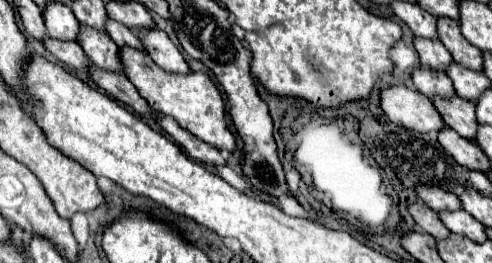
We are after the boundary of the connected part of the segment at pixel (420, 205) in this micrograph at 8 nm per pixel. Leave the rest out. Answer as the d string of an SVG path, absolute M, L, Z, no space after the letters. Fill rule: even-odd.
M422 200L410 204L410 206L408 206L408 212L410 212L410 216L414 218L414 222L416 222L424 232L432 234L436 240L450 236L450 232L448 232L448 230L444 228L444 224L440 222L438 214L436 214L434 210L430 210Z

